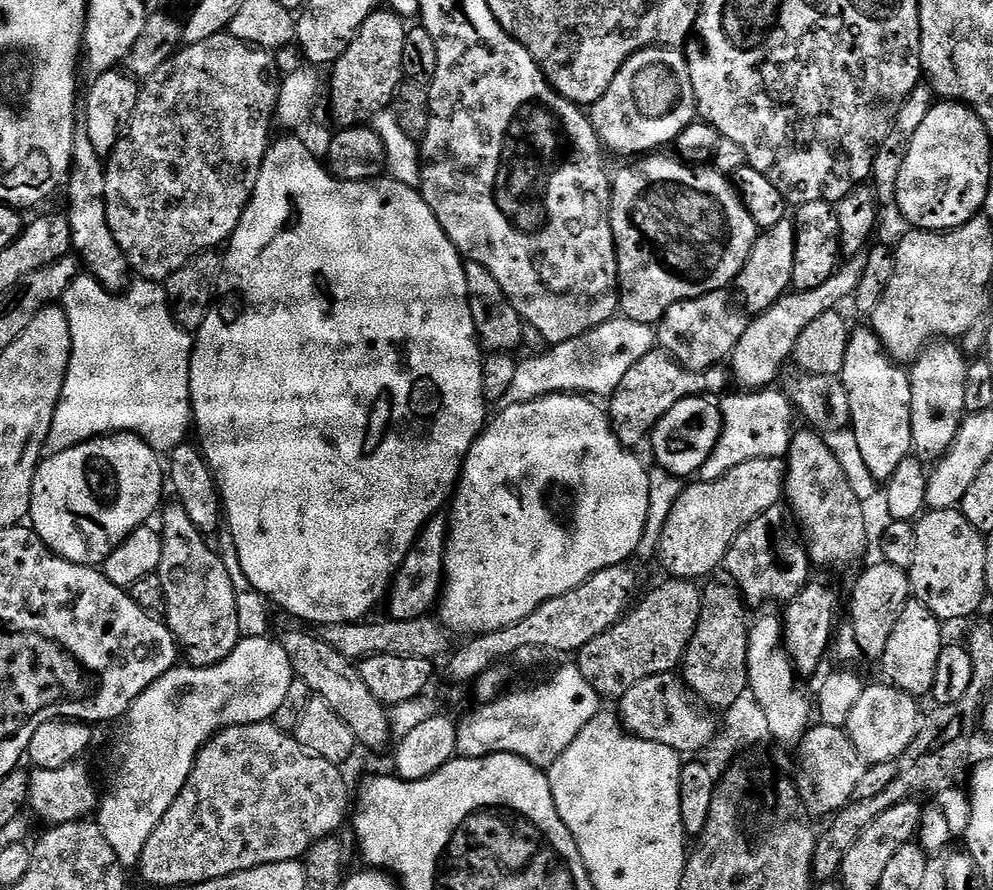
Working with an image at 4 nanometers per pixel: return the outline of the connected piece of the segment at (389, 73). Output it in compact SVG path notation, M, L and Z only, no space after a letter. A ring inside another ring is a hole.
M377 10L361 26L346 54L331 65L332 120L337 129L361 127L385 111L391 100L393 103L397 99L406 80L404 43L407 37L408 28L401 17L391 10Z

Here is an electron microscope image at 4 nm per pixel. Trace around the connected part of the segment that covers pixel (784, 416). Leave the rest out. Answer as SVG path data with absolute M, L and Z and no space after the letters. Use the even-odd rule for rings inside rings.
M786 392L729 394L723 395L718 402L721 412L721 441L716 444L713 457L704 463L698 473L701 483L712 483L746 461L781 459L791 449L791 435L780 430L794 417L794 410ZM742 421L748 430L742 430Z

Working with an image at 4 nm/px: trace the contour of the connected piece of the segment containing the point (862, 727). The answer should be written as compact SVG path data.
M884 682L865 685L857 697L849 714L846 730L855 746L855 750L865 763L872 766L884 766L893 763L897 757L903 757L919 737L922 713L917 706L917 699L898 691Z

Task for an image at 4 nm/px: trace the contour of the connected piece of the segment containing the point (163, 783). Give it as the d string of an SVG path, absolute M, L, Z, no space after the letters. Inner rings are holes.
M243 637L234 651L230 653L222 662L213 664L206 668L197 668L188 664L182 664L175 668L172 668L162 678L154 681L150 687L147 688L132 704L128 712L128 724L123 728L122 732L117 736L114 744L114 774L110 782L110 786L106 792L106 796L101 797L96 812L96 818L99 818L98 823L103 843L109 844L114 850L114 854L118 854L121 864L125 869L132 870L139 865L142 858L144 847L147 844L147 840L154 833L154 831L161 827L161 824L165 821L164 816L168 810L172 810L175 807L176 800L183 790L183 788L189 783L190 775L192 775L192 769L195 767L196 758L199 756L200 750L212 739L215 734L222 729L234 723L247 724L247 723L267 723L271 721L278 709L281 708L282 703L286 700L286 696L289 694L290 686L296 679L295 672L292 668L289 656L286 654L285 648L279 644L279 641L275 639L270 640L269 637Z

